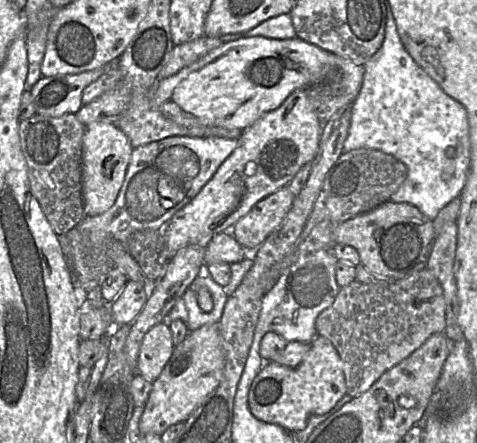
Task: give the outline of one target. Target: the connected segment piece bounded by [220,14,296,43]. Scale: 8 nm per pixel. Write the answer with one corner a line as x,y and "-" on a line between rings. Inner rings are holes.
281,14
267,19
246,32
226,34
220,37
220,39
223,41
223,43
227,43
241,38
250,37
286,40
296,38
296,32
292,24
290,14

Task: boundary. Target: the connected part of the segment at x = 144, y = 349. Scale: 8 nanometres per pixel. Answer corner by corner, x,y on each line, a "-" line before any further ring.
162,321
154,325
142,340
137,372
148,382
153,383
169,361
174,348
168,323

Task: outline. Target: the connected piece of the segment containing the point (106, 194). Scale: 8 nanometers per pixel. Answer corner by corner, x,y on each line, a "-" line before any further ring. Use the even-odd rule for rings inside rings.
98,121
85,126
82,143
82,196
86,216
101,215
113,206
133,149
129,138
113,123

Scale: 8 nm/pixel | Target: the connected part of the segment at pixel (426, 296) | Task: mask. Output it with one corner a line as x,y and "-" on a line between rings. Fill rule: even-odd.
424,267
397,280
364,284
357,280
340,291
328,309
315,323
317,335
327,338
336,348
342,362
347,393
356,397
388,370
409,357
433,334
446,329
446,302
443,288

